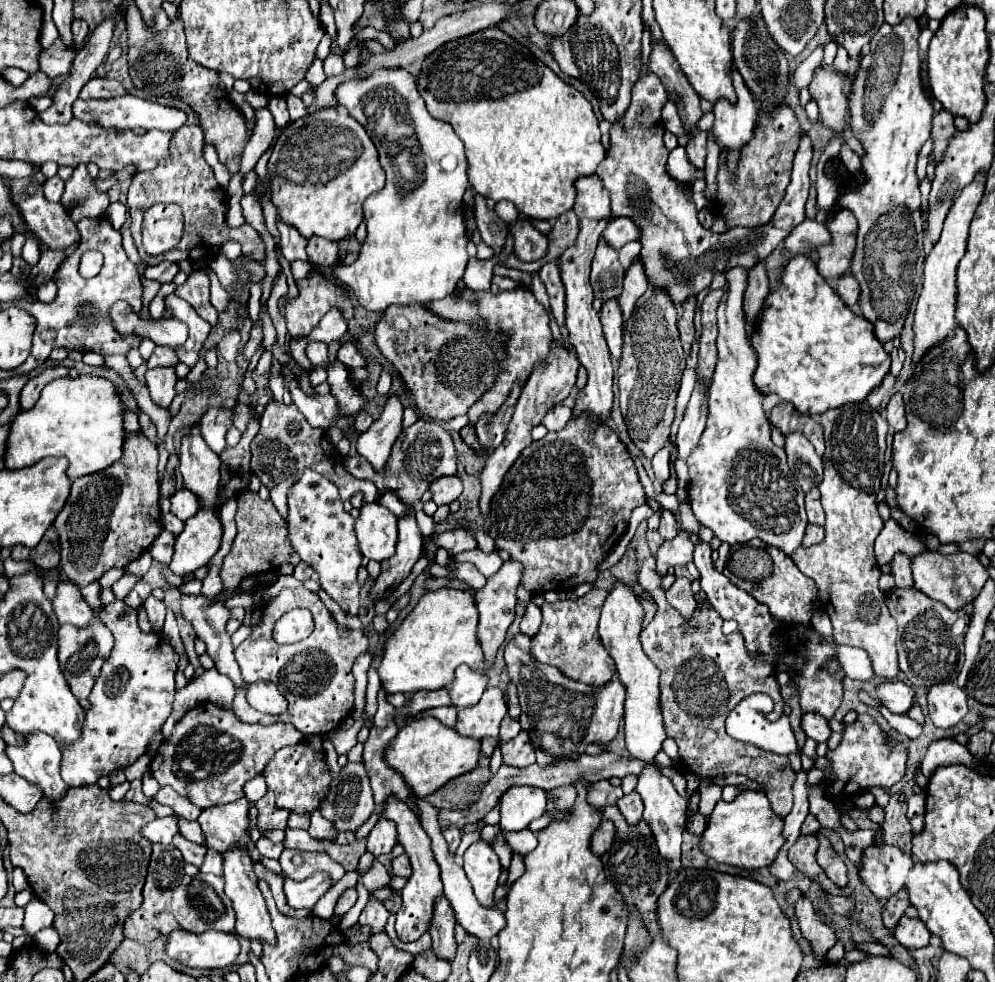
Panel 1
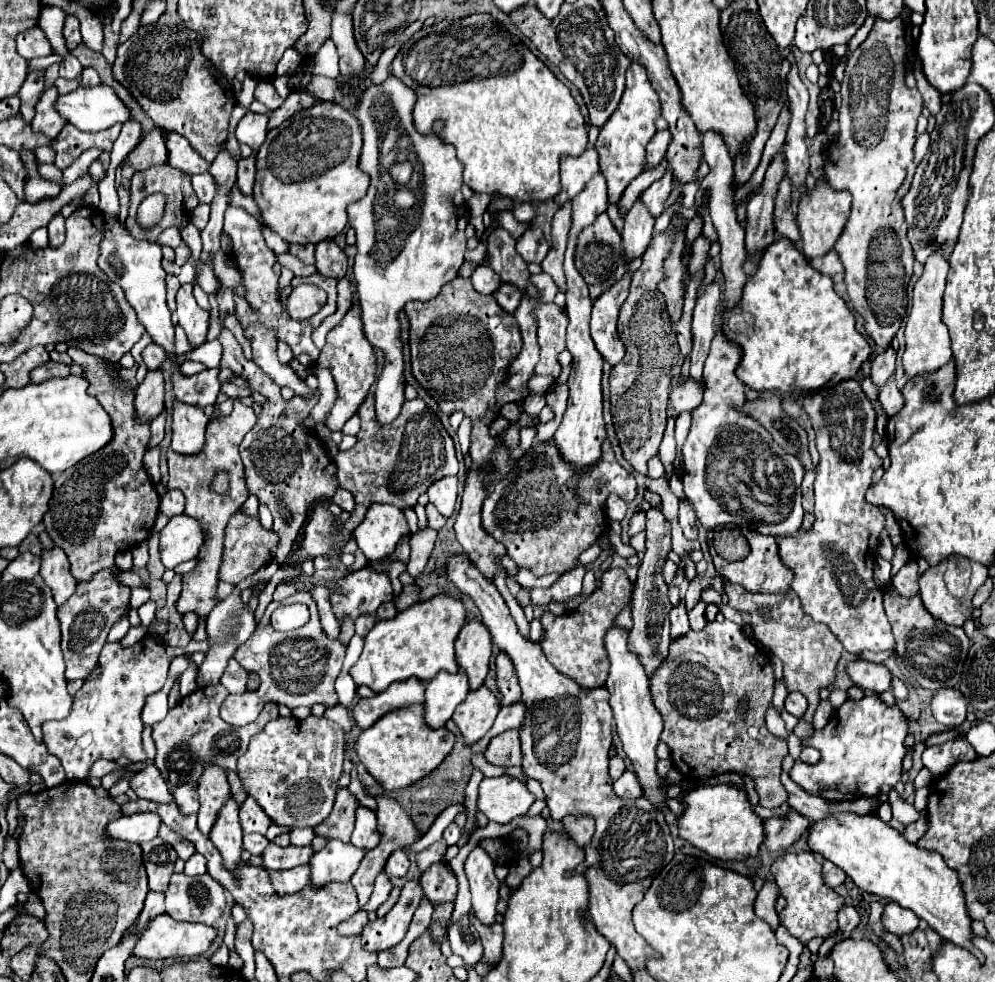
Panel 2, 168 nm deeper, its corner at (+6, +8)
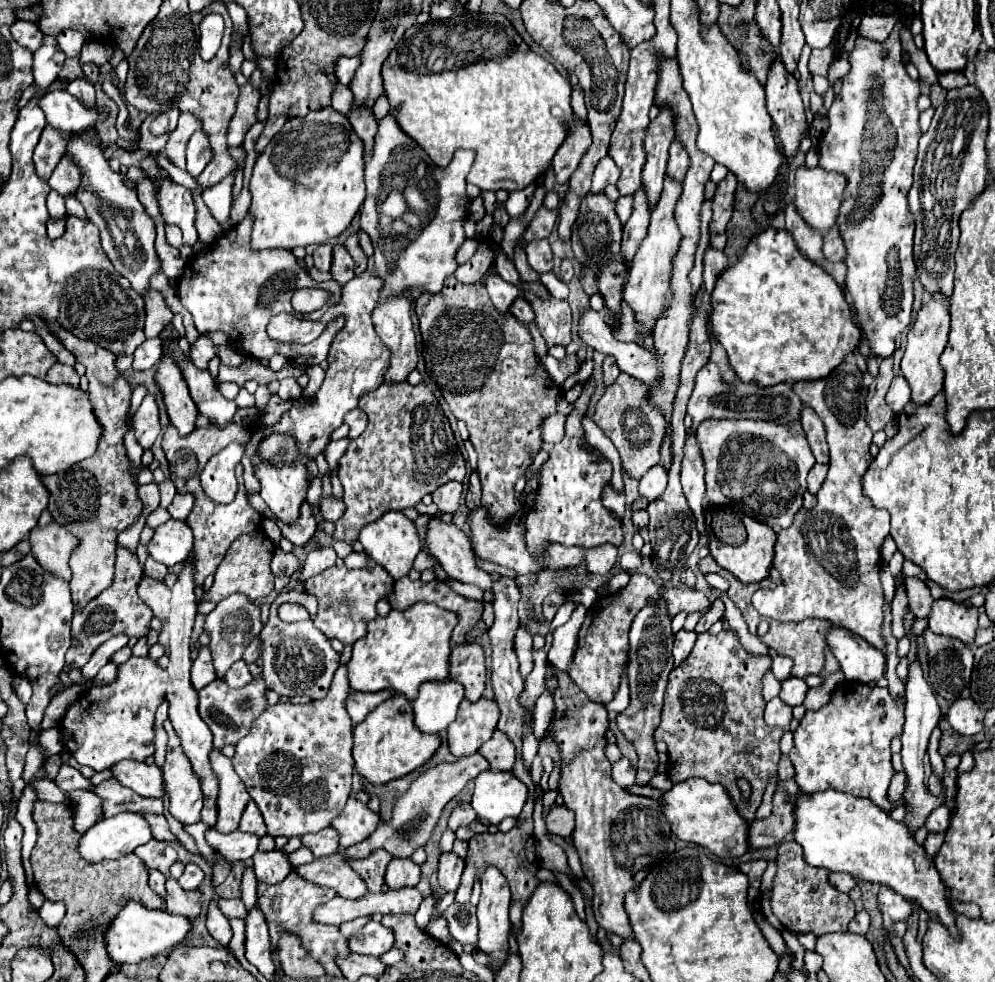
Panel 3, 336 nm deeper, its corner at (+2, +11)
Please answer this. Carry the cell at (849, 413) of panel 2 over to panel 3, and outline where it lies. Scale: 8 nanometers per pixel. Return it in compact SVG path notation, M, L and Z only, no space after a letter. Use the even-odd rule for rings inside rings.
M846 355L828 377L798 381L792 387L802 403L812 407L826 427L830 471L816 493L816 507L802 507L796 513L794 523L778 533L774 565L782 575L782 585L776 589L756 591L752 603L760 615L776 621L820 617L830 623L844 625L876 649L884 649L884 639L880 635L884 603L880 583L880 547L890 533L890 517L862 495L860 481L872 463L872 455L868 451L872 429L868 427L864 413L866 387L854 361L854 355Z

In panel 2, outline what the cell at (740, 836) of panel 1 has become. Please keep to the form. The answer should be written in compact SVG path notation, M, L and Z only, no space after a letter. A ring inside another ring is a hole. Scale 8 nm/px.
M736 784L700 786L686 798L686 810L678 818L680 838L720 860L754 858L764 842L764 820L754 812L746 792Z

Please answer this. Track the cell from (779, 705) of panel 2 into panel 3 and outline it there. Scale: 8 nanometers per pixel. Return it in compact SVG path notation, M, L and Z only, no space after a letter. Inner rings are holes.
M784 655L772 657L772 673L776 675L778 681L784 681L784 677L790 677L790 671L792 671L792 659Z

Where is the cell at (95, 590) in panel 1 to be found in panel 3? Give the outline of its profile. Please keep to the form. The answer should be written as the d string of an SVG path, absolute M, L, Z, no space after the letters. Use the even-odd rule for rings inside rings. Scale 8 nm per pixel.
M116 545L116 577L110 589L106 589L104 593L100 593L100 597L96 597L96 601L90 601L86 605L86 609L82 613L74 613L72 619L72 639L74 645L68 649L66 653L66 671L70 667L82 667L88 663L88 659L92 657L92 653L110 637L114 635L130 635L130 637L146 637L150 631L150 619L152 619L152 611L146 603L140 601L138 597L138 583L142 579L142 567L138 563L136 553L128 551L126 547Z

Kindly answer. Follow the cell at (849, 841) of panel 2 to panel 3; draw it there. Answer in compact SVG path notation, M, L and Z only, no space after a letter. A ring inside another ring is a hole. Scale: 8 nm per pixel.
M832 789L814 795L800 793L794 801L794 841L802 845L804 861L808 865L850 873L854 879L870 883L884 883L902 897L916 901L958 937L954 913L950 909L950 893L936 873L934 859L916 845L914 837L908 837L904 823L898 823L882 809L876 809L872 801Z

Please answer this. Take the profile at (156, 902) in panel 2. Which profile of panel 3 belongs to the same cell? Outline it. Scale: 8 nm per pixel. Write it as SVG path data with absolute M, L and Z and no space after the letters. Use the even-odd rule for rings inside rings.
M148 869L148 885L150 885L156 893L160 893L162 897L164 897L164 883L166 883L166 877L164 877L160 871Z

